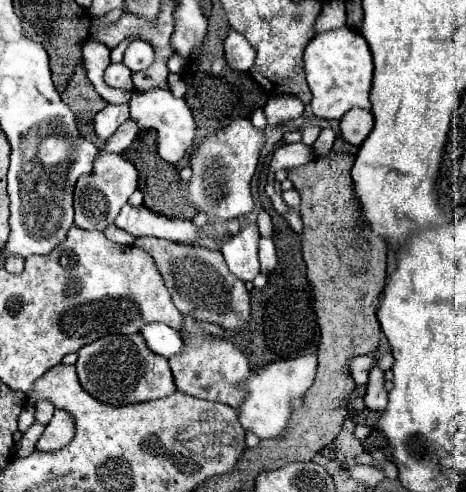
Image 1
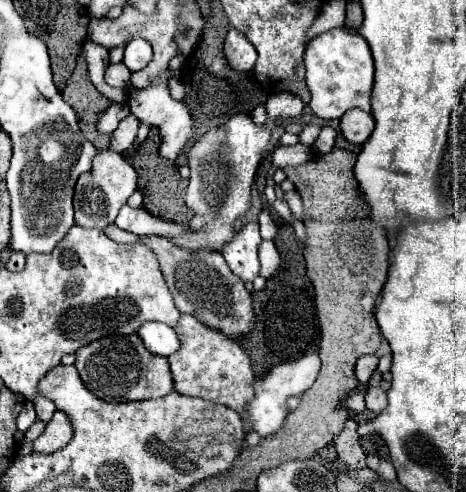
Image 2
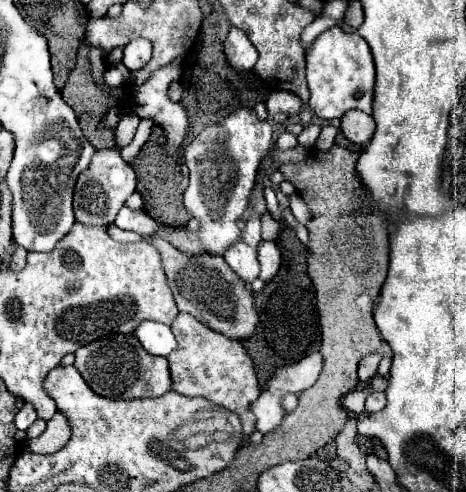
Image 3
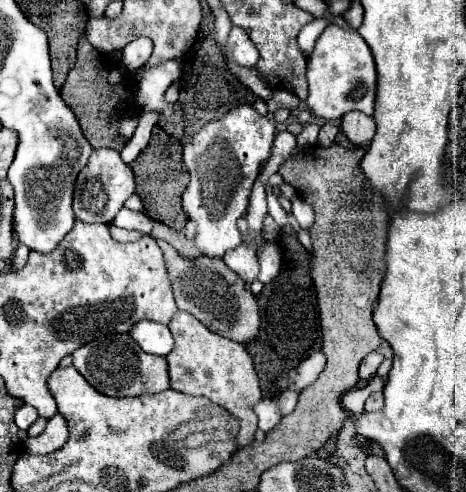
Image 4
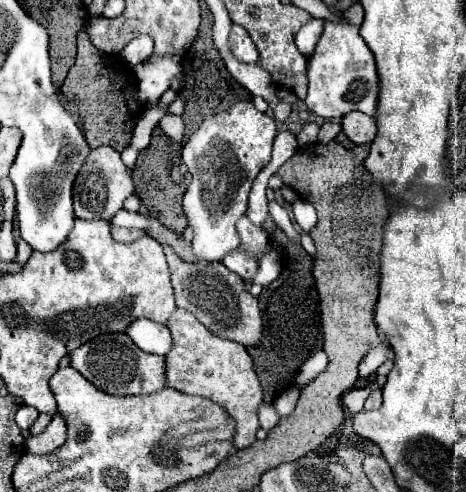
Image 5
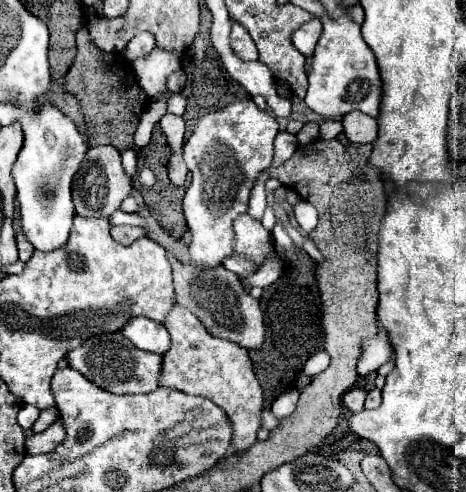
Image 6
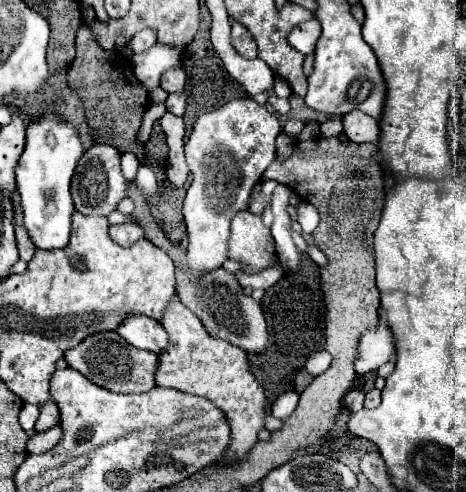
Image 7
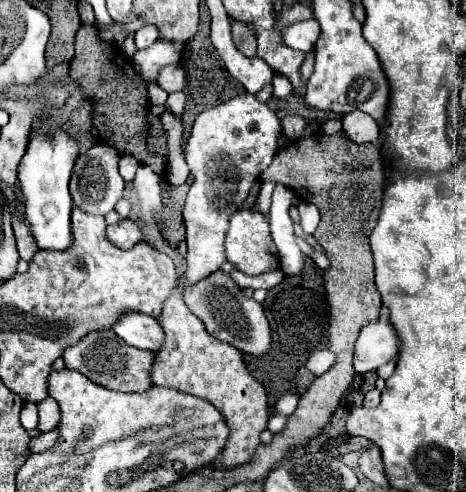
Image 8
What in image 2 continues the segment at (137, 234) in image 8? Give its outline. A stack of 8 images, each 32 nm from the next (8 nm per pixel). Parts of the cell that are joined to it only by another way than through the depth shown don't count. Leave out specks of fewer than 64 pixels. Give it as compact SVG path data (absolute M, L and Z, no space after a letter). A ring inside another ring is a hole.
M114 224L112 226L108 226L106 230L104 230L104 234L108 234L110 236L110 240L114 240L114 242L136 242L138 238L136 236L132 236L132 234L128 234L128 232L124 232L124 230L120 230L120 228L116 228Z

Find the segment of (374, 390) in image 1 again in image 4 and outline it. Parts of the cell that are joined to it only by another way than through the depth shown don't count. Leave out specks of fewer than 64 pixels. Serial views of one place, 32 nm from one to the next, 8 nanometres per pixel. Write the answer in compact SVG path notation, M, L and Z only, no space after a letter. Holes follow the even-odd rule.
M382 391L374 392L374 394L370 394L368 399L365 402L364 409L367 412L373 412L379 410L384 405L384 394Z

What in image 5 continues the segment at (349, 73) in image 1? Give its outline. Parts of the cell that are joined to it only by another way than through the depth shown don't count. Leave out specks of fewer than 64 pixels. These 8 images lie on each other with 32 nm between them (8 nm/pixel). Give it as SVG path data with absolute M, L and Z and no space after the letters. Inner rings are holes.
M344 17L340 23L325 20L324 30L312 58L308 60L308 96L306 106L314 114L336 120L348 110L360 110L368 116L376 114L378 100L378 74L374 54L359 34L359 27L350 24Z

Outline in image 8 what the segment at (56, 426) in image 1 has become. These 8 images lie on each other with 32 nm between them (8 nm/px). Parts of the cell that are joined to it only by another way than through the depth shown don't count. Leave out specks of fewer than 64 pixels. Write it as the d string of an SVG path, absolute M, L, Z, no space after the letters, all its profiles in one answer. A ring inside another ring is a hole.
M58 428L34 436L34 438L30 440L30 452L44 452L44 450L52 448L52 444L56 444L58 436L60 436L60 434L58 434Z

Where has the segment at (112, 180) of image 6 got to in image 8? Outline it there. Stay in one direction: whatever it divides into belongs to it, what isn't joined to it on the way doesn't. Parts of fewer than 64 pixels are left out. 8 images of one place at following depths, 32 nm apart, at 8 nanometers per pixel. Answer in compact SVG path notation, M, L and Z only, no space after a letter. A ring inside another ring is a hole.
M94 144L88 152L84 152L78 162L76 168L72 172L72 180L70 180L70 194L74 200L74 206L80 208L82 212L88 214L102 214L106 216L110 210L114 210L116 202L122 198L124 192L124 178L118 172L118 160L120 154L116 152L116 148L108 146L108 144Z

